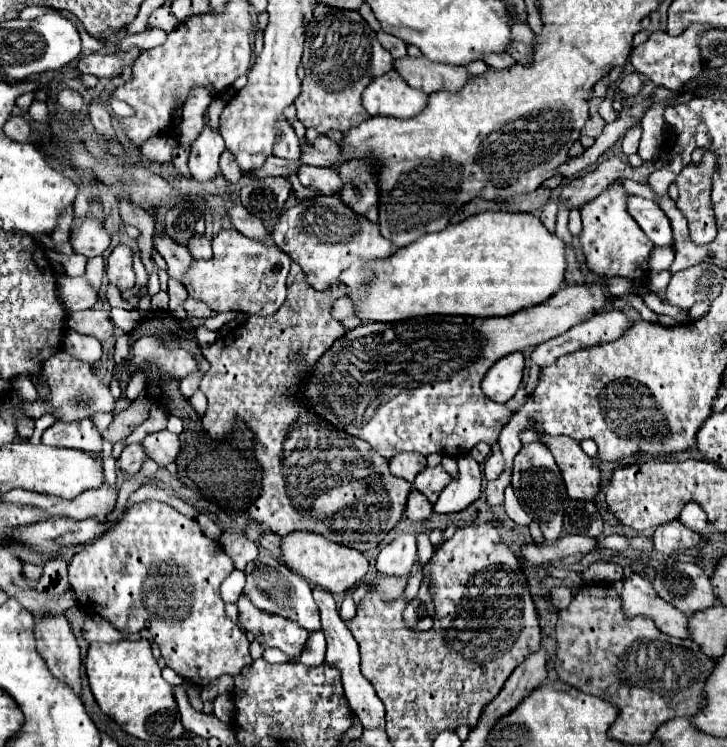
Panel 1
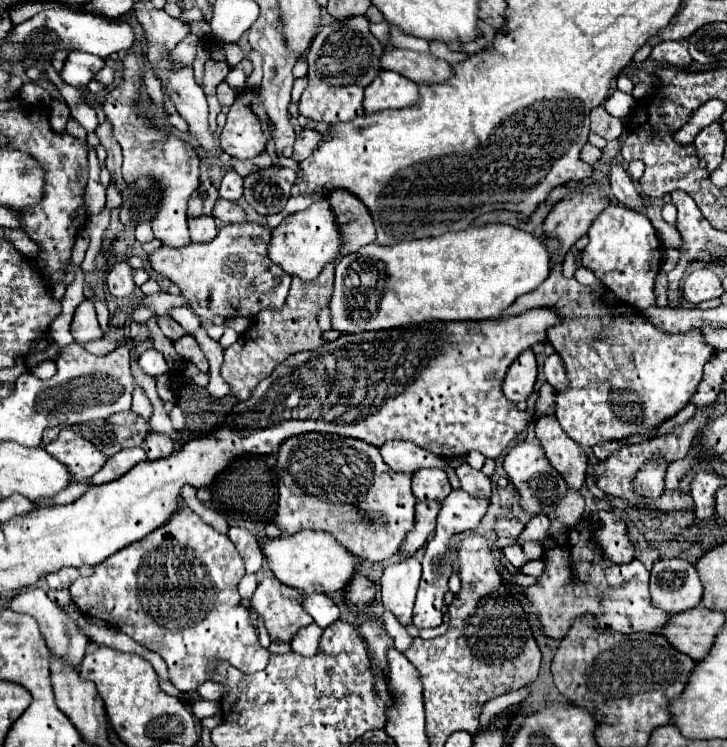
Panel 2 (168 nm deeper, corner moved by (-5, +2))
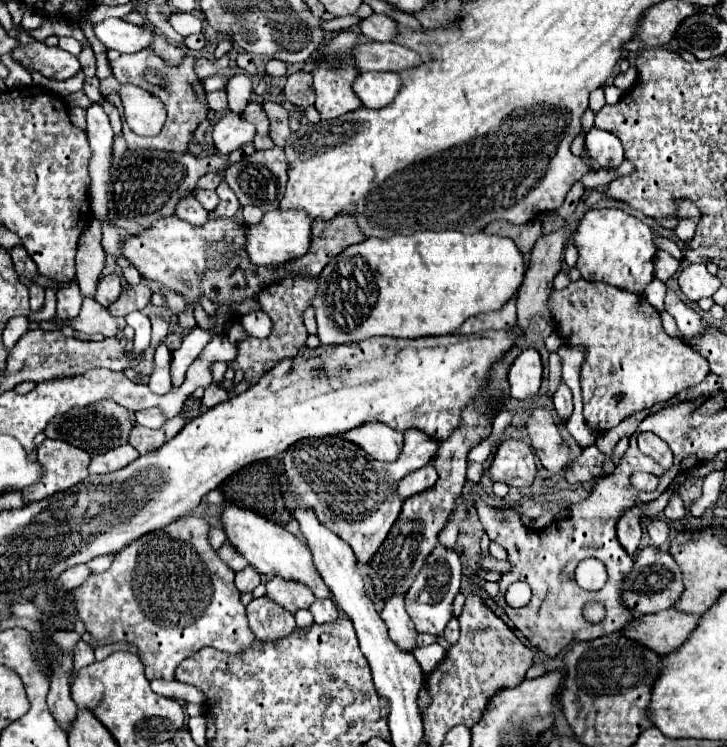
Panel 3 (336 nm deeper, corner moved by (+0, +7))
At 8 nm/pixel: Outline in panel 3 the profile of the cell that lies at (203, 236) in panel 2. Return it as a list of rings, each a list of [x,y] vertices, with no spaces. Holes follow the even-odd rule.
[[[192,194],[184,196],[184,200],[178,202],[176,216],[190,222],[190,224],[194,224],[194,226],[200,226],[208,220],[208,212],[202,208],[202,204]]]

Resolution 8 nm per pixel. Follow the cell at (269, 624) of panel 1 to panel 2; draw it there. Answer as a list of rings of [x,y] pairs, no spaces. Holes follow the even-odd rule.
[[[265,577],[257,585],[251,597],[251,611],[261,615],[271,641],[291,643],[295,633],[313,619],[301,607],[303,595],[277,581],[275,577]]]

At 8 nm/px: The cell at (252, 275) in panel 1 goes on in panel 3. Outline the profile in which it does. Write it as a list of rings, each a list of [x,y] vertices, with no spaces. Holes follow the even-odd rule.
[[[168,216],[140,234],[126,236],[122,240],[122,256],[142,278],[160,282],[182,294],[190,304],[198,302],[202,292],[212,302],[242,302],[258,296],[272,278],[272,268],[250,264],[244,240],[244,226],[230,218],[214,218],[202,226],[192,226],[178,216]]]

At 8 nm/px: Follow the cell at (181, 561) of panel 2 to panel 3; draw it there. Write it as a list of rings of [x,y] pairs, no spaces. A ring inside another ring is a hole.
[[[184,516],[162,532],[150,532],[128,544],[102,574],[92,574],[74,590],[78,616],[98,646],[128,642],[138,648],[148,680],[172,680],[176,666],[204,646],[236,654],[250,648],[254,632],[246,620],[246,608],[234,586],[234,572],[218,558],[208,542],[208,522],[200,516]]]

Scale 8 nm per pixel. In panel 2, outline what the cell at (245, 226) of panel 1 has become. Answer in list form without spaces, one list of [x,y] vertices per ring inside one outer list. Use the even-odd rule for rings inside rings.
[[[219,199],[215,203],[213,215],[219,217],[221,221],[225,221],[225,223],[243,223],[243,221],[247,221],[247,213],[243,211],[243,207],[239,203],[231,203],[231,201],[225,201],[225,199]]]

